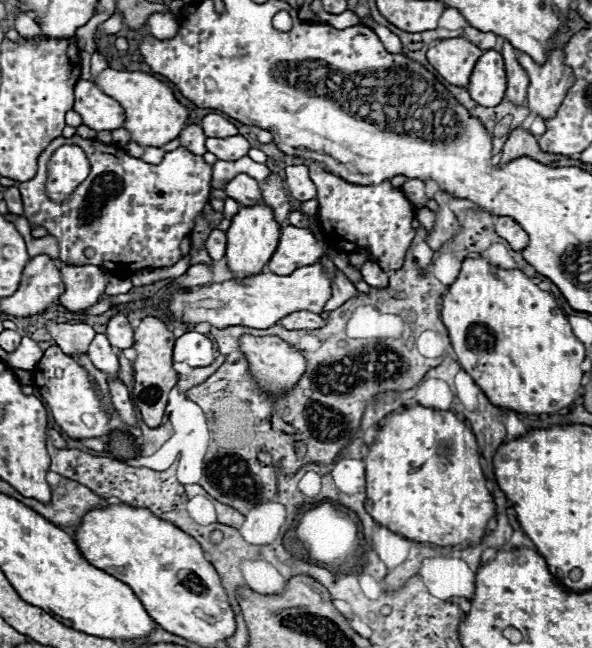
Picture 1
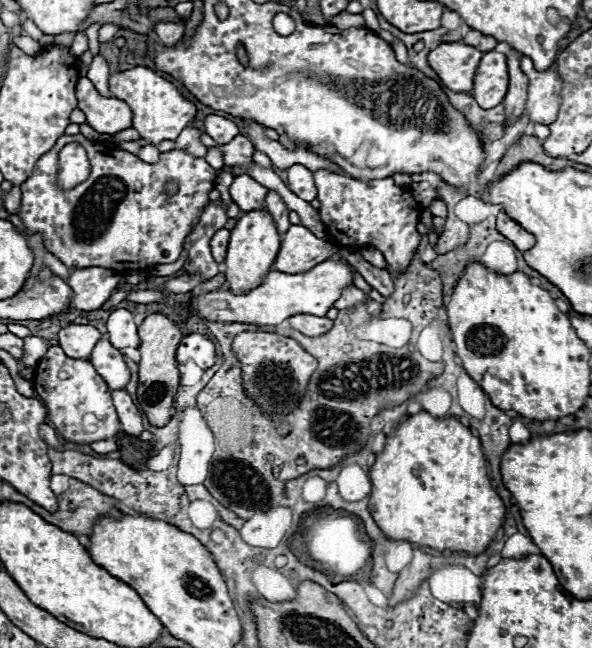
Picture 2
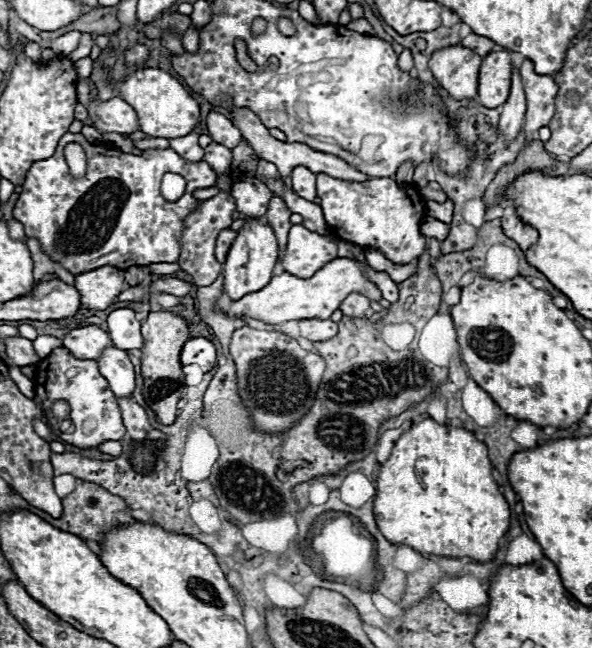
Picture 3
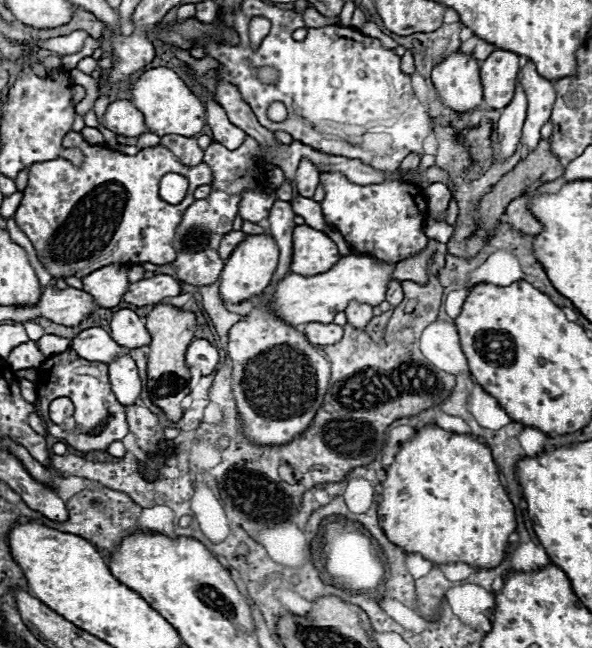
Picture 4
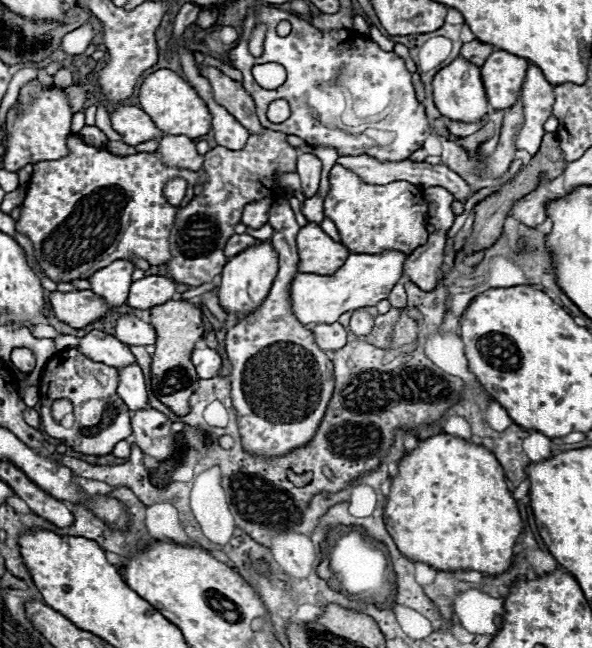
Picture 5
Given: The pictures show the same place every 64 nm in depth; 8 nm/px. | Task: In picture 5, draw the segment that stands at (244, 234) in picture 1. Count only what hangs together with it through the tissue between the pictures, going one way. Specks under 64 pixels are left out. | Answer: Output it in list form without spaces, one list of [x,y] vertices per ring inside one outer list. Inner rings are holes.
[[[262,242],[258,246],[250,246],[248,250],[240,252],[238,256],[230,258],[228,264],[222,270],[222,282],[218,286],[218,298],[220,298],[220,306],[236,316],[238,320],[248,318],[268,296],[272,282],[276,278],[278,272],[278,254],[274,252],[270,242]]]

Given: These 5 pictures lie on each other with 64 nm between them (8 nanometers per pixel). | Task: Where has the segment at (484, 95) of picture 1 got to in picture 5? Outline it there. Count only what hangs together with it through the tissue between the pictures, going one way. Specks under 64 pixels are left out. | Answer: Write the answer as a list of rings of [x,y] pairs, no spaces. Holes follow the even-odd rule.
[[[494,50],[486,58],[486,62],[480,66],[480,74],[484,80],[490,108],[508,110],[516,104],[528,66],[528,60],[508,54],[504,50]]]

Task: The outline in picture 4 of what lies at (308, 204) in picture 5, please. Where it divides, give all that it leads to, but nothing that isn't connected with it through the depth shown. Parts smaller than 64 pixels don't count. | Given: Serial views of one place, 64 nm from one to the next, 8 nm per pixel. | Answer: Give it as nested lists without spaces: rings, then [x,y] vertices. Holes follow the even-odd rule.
[[[302,196],[292,198],[290,202],[292,202],[292,210],[294,210],[298,216],[302,216],[308,226],[312,226],[312,228],[316,228],[316,230],[324,230],[326,220],[324,220],[324,216],[322,216],[320,202],[316,202],[316,200],[312,200],[312,198],[302,198]]]

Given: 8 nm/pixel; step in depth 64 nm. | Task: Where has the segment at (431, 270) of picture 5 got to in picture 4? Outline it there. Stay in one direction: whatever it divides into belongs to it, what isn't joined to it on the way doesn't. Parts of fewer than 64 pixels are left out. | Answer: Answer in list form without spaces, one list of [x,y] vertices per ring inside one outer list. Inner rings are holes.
[[[430,240],[424,250],[416,252],[414,256],[410,256],[406,260],[400,260],[396,264],[394,278],[400,280],[400,282],[402,280],[412,280],[416,284],[428,284],[428,268],[434,262],[436,248],[438,248],[438,242],[436,240]]]

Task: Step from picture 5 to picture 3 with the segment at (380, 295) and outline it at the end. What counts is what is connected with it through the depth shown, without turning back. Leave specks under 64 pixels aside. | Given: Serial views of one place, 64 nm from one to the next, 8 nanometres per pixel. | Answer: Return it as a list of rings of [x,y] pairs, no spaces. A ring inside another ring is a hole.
[[[336,258],[328,262],[324,268],[320,268],[312,278],[298,278],[288,272],[274,276],[268,286],[264,286],[258,292],[252,292],[240,300],[230,302],[230,312],[224,312],[228,316],[242,318],[244,312],[248,318],[262,320],[266,324],[284,324],[290,320],[330,320],[332,312],[340,308],[344,298],[352,292],[358,292],[366,296],[372,302],[378,302],[382,298],[382,292],[376,284],[366,276],[368,264],[352,260],[352,258]]]

